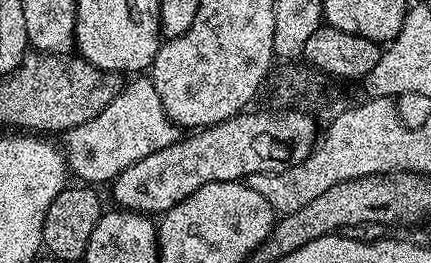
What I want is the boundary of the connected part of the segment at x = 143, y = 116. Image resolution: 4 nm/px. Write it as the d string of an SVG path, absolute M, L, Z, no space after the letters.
M148 78L131 80L134 81L131 84L129 81L96 118L61 133L60 147L71 177L79 176L82 179L79 181L90 186L109 185L128 166L140 162L140 158L148 158L148 154L156 154L156 150L164 150L164 146L172 146L182 139L183 129L168 118L153 82Z

